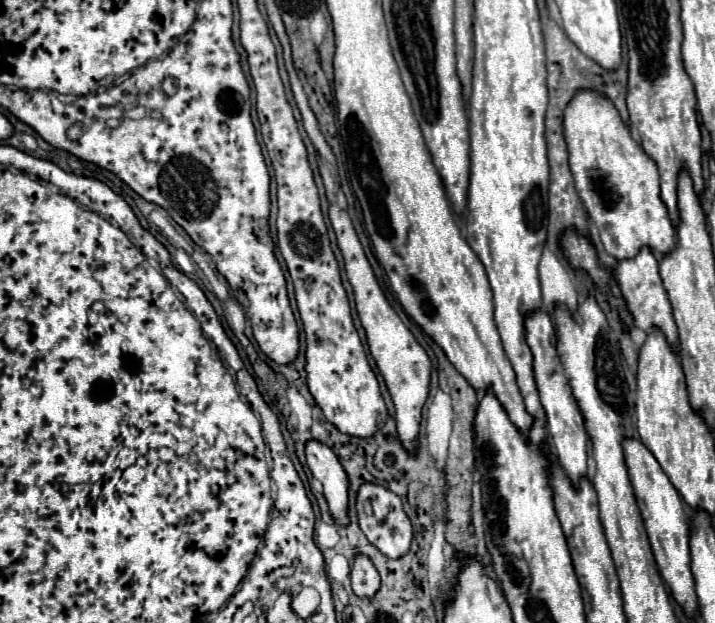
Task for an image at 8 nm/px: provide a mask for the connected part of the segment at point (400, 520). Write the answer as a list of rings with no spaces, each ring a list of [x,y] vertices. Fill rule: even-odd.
[[[364,484],[364,486],[360,486],[360,492],[358,492],[356,510],[358,510],[360,528],[366,534],[366,538],[370,540],[370,544],[374,544],[388,558],[402,558],[404,554],[408,554],[414,534],[412,534],[410,518],[406,516],[404,508],[402,508],[402,500],[396,494],[392,494],[390,490],[382,488],[378,484]]]

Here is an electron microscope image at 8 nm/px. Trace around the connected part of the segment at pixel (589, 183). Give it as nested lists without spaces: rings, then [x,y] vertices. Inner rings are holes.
[[[592,90],[576,94],[564,112],[564,138],[568,142],[576,192],[600,232],[604,250],[616,260],[634,258],[644,246],[652,252],[658,250],[662,256],[668,254],[676,246],[676,230],[660,200],[656,164],[634,142],[612,102],[602,94],[592,94]]]

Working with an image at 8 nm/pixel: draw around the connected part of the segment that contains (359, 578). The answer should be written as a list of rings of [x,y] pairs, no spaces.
[[[358,554],[350,572],[352,590],[358,598],[372,598],[380,588],[380,576],[370,558]]]

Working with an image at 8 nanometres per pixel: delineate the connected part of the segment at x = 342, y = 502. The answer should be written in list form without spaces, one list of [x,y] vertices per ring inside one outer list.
[[[312,440],[306,444],[306,460],[314,478],[324,486],[324,498],[328,502],[330,514],[336,524],[348,526],[348,476],[336,458],[336,454],[328,446],[320,446],[320,442]]]

